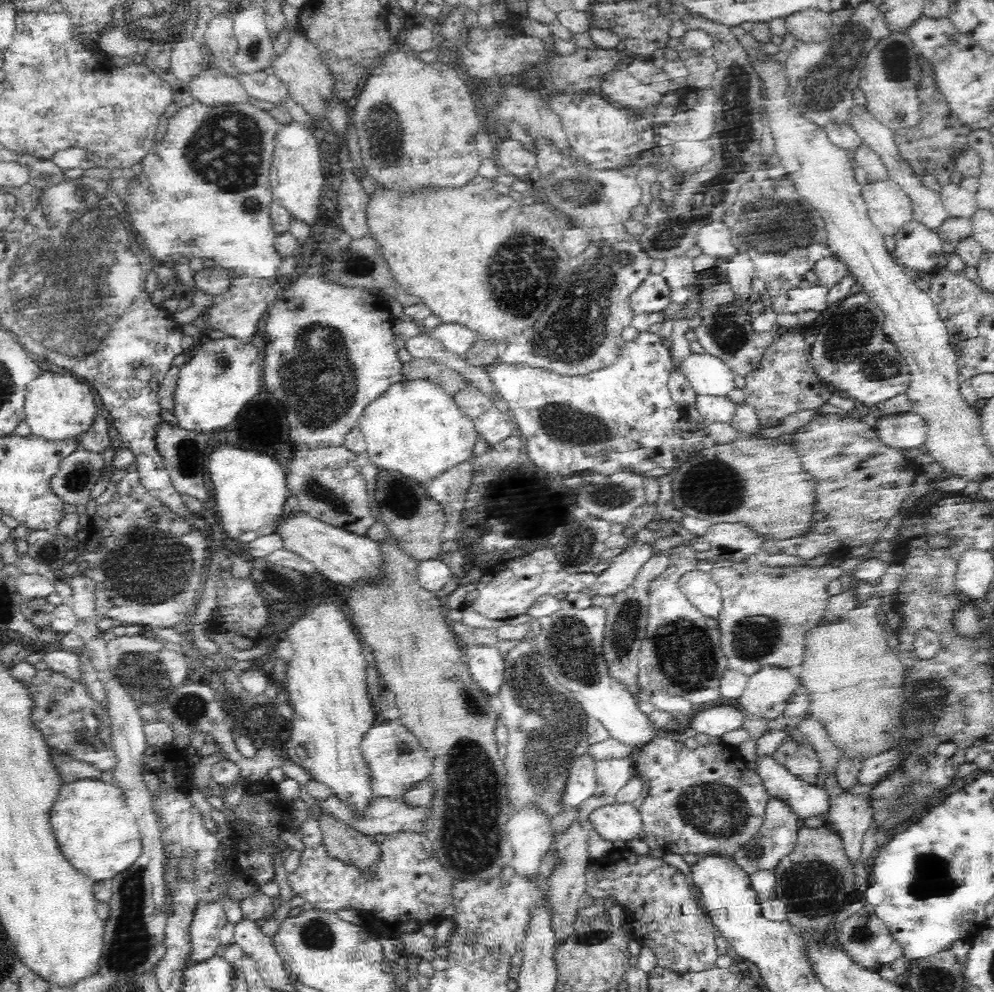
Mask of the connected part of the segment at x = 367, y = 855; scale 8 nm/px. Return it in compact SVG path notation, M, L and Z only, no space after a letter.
M322 812L318 820L327 853L333 859L355 866L360 874L370 879L374 866L380 862L380 845L374 837L360 833L328 813Z

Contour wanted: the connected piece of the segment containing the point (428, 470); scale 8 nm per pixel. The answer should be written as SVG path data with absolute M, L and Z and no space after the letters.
M408 380L393 384L384 396L365 408L358 425L365 436L368 456L374 466L382 471L398 472L423 486L436 476L476 456L474 446L479 437L474 422L461 412L452 395L446 393L438 383L428 380Z

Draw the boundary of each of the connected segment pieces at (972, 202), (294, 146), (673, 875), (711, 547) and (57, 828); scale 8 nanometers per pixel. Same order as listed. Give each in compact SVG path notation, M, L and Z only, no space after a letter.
M949 183L941 186L940 198L951 218L972 219L977 211L975 192L966 190L959 184Z
M290 121L278 129L271 162L270 190L274 203L281 204L296 219L310 223L318 218L325 201L321 199L324 187L323 157L320 154L322 141L310 127L298 121Z
M613 848L610 852L608 852L608 854L606 854L606 856L604 856L604 858L590 858L585 875L587 879L587 893L594 897L596 900L604 900L608 898L614 899L616 901L616 904L618 904L625 910L627 920L630 921L632 925L631 929L634 938L641 946L648 946L648 948L651 948L653 950L656 956L657 966L659 968L665 968L665 970L669 970L669 972L674 972L674 974L682 975L688 974L688 972L704 972L717 967L715 962L719 955L718 944L716 944L716 938L714 937L714 934L716 934L716 929L714 929L714 925L712 925L709 916L704 914L704 911L702 911L700 899L696 897L696 894L694 894L694 892L692 892L690 886L688 886L688 882L686 882L685 880L685 876L677 867L666 863L662 858L652 857L650 854L638 855L629 848Z
M721 522L720 524L711 524L702 536L694 538L690 542L694 544L706 542L708 551L718 555L746 550L746 556L749 557L754 555L754 550L761 550L760 544L764 540L742 523Z
M80 780L62 785L52 808L51 824L65 859L94 883L114 880L142 856L140 828L128 810L123 791L114 783Z

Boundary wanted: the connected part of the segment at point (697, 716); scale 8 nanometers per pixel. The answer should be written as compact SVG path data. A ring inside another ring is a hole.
M736 704L714 706L714 708L698 708L690 722L690 727L696 734L704 733L710 736L722 736L726 732L742 728L744 716Z

